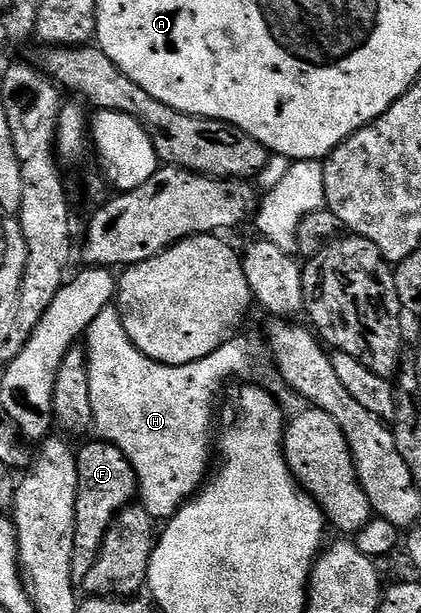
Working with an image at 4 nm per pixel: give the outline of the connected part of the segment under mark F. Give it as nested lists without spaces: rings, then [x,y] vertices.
[[[91,440],[84,447],[79,447],[76,463],[78,464],[78,496],[76,497],[76,527],[74,528],[74,552],[72,553],[72,580],[82,584],[86,580],[86,572],[94,564],[94,560],[100,551],[100,545],[104,542],[106,532],[110,524],[123,512],[125,508],[133,505],[138,498],[138,487],[136,484],[136,473],[126,460],[126,456],[114,444]]]

